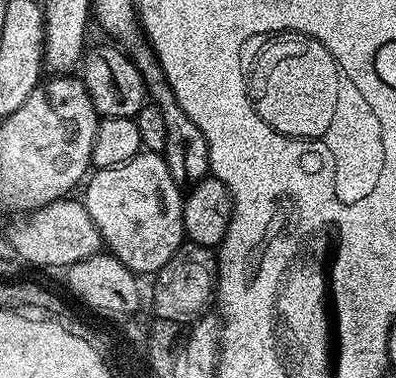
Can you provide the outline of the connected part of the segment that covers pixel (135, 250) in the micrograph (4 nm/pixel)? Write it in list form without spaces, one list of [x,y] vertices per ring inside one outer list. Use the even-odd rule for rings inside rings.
[[[141,150],[122,165],[93,170],[83,184],[83,191],[84,207],[100,231],[107,250],[137,276],[155,276],[186,242],[182,187],[170,177],[163,154]]]

